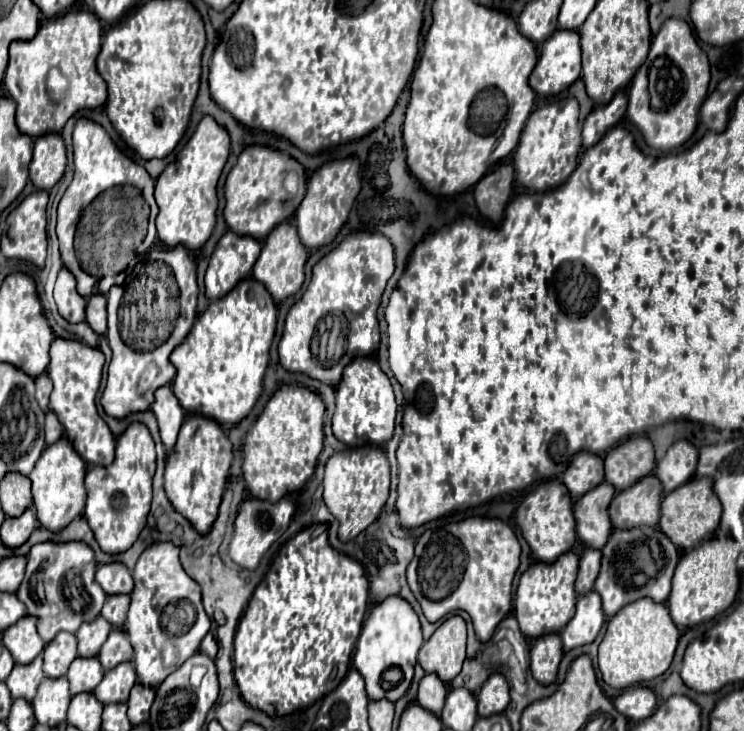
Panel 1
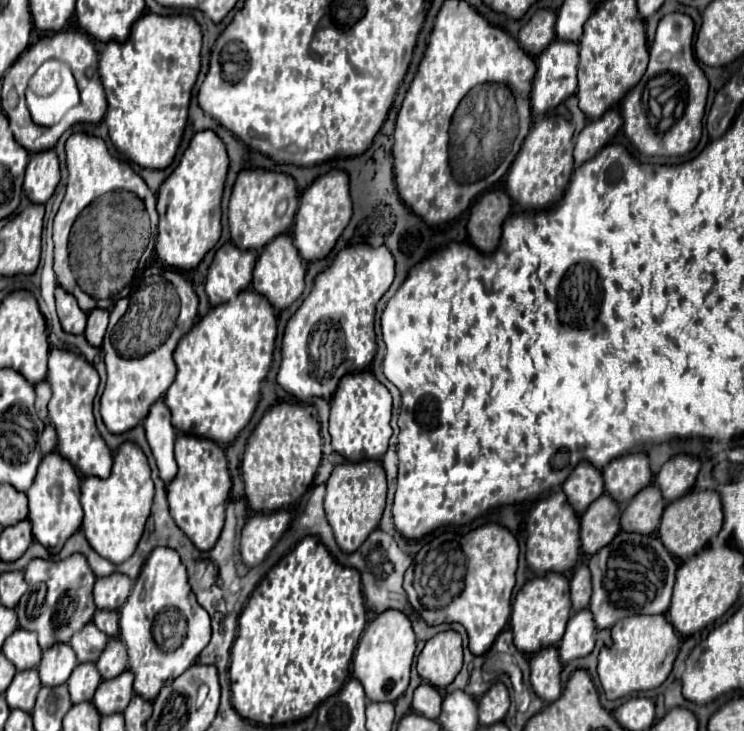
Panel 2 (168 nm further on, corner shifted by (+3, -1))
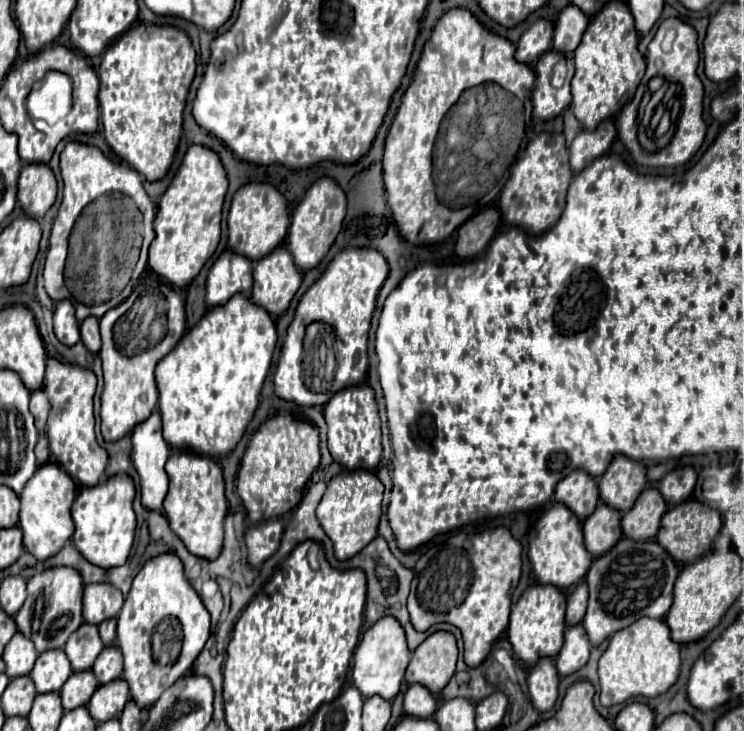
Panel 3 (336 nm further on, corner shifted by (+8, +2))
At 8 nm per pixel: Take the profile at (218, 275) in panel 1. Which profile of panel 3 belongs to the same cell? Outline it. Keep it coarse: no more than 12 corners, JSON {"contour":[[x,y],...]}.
{"contour":[[225,250],[207,274],[207,306],[251,290],[253,262]]}

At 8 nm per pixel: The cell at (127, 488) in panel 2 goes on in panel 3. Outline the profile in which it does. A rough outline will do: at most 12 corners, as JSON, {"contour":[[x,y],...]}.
{"contour":[[135,482],[79,490],[73,544],[91,564],[127,562]]}

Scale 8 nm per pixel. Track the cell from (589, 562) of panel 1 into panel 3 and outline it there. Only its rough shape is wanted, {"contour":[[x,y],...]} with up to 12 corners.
{"contour":[[587,584],[567,596],[567,626],[579,624],[587,610]]}

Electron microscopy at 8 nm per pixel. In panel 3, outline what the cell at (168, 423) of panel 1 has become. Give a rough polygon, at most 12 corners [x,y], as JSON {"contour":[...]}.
{"contour":[[161,414],[135,426],[133,464],[141,500],[161,510],[169,488],[169,444]]}

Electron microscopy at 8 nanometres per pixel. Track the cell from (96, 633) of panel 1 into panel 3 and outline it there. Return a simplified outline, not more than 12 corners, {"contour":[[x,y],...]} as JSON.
{"contour":[[81,624],[65,644],[75,672],[89,670],[103,640]]}

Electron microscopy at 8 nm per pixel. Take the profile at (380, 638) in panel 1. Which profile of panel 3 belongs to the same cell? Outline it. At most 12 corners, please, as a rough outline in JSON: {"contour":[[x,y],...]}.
{"contour":[[393,616],[365,630],[352,683],[363,698],[393,700],[409,648]]}

